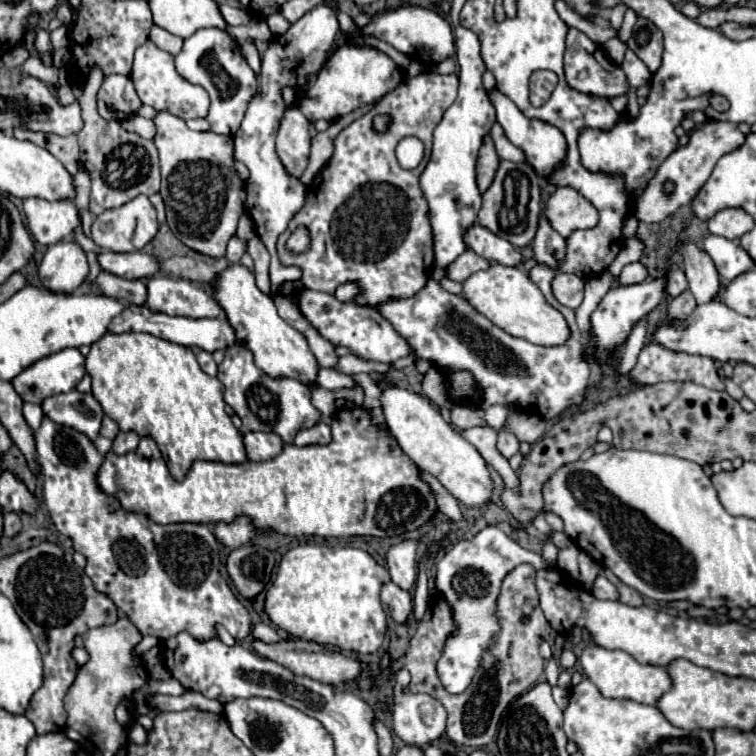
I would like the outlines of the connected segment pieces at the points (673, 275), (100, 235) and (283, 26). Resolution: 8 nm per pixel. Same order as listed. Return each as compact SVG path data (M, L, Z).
M669 267L663 271L663 275L667 277L667 283L665 283L665 291L673 297L681 295L685 289L687 289L687 279L685 279L685 273L683 269L679 267Z
M145 195L135 197L133 201L117 207L117 209L109 209L105 213L101 213L91 227L91 239L105 251L117 251L117 253L131 253L137 249L143 249L153 237L157 235L157 217L155 217L155 209L149 203L149 199Z
M273 13L273 15L267 17L267 25L269 25L269 29L271 29L273 35L281 35L281 33L285 33L289 29L291 23L281 13Z

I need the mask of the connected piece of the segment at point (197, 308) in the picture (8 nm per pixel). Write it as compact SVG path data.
M155 275L147 281L147 307L157 313L193 319L219 315L219 305L203 287L165 275Z

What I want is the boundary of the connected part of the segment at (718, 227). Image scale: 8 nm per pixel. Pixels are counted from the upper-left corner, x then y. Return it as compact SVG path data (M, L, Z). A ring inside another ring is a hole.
M721 209L709 221L709 231L731 241L739 241L749 229L753 229L755 219L745 213L745 209Z

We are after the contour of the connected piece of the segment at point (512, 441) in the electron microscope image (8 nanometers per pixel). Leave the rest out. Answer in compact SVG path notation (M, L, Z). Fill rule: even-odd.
M501 429L501 431L499 431L497 449L499 449L499 453L501 453L503 457L509 459L511 455L515 455L515 453L519 451L519 441L517 441L517 437L513 437L513 433L509 433L507 429Z

